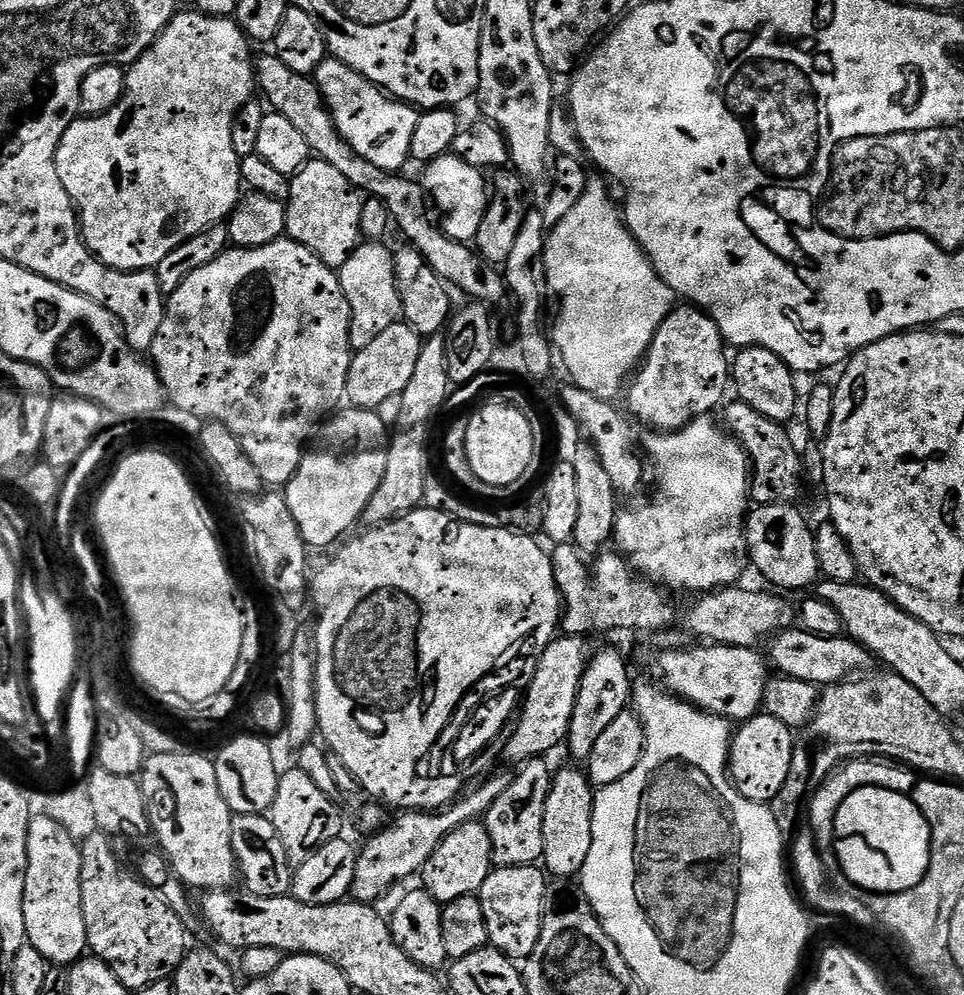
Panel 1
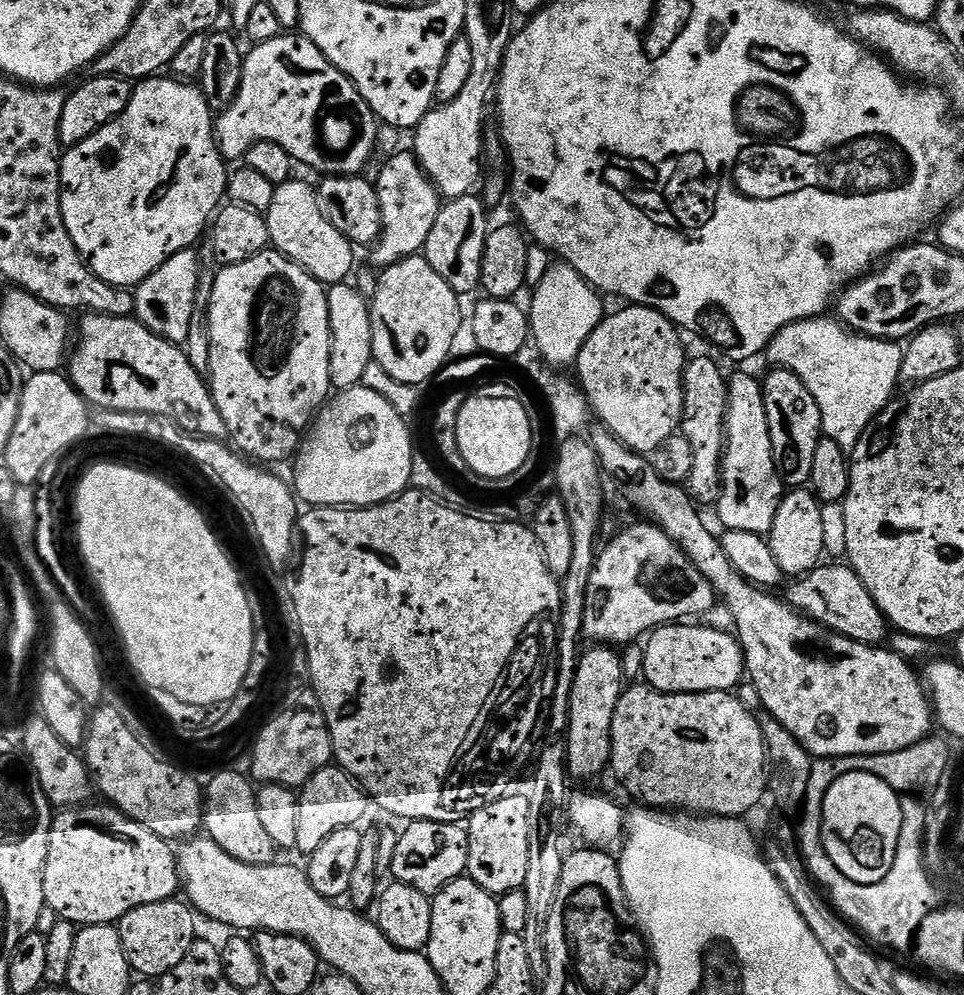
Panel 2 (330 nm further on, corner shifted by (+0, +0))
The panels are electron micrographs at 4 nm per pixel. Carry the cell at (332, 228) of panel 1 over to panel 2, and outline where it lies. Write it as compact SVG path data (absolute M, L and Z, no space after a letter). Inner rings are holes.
M293 178L276 185L274 202L266 214L268 239L271 247L281 252L287 260L293 260L325 286L345 283L353 275L352 251L354 245L338 232L323 212L321 196L304 180Z

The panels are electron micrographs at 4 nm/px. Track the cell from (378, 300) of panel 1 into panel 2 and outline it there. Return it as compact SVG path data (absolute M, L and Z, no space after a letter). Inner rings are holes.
M351 283L333 284L327 289L328 313L330 314L330 334L332 349L330 350L330 378L333 389L359 388L362 385L362 374L366 374L366 366L374 363L372 359L372 310L370 300Z

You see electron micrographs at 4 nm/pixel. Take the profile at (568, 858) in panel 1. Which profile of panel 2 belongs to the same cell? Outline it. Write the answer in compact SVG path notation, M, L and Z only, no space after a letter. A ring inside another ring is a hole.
M592 646L579 657L576 665L576 677L574 678L574 690L570 694L570 726L568 727L568 774L573 781L588 780L591 776L596 776L600 771L609 767L612 758L612 723L614 722L614 710L618 706L618 698L624 693L626 687L626 677L624 667L620 661L621 653L608 646Z

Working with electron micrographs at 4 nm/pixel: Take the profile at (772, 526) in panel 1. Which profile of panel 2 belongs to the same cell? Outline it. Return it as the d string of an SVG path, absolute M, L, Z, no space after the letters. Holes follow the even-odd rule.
M740 372L736 377L731 377L728 380L728 406L724 414L724 467L722 469L722 479L720 481L720 501L714 505L714 512L720 515L720 520L725 525L723 526L727 531L733 532L734 530L746 530L747 532L759 532L767 534L768 531L774 526L774 516L778 514L778 506L782 502L785 494L785 486L780 480L780 475L776 469L774 462L774 450L770 442L770 426L766 418L766 406L764 405L764 389L759 379L755 380L752 376L747 376L746 373Z

